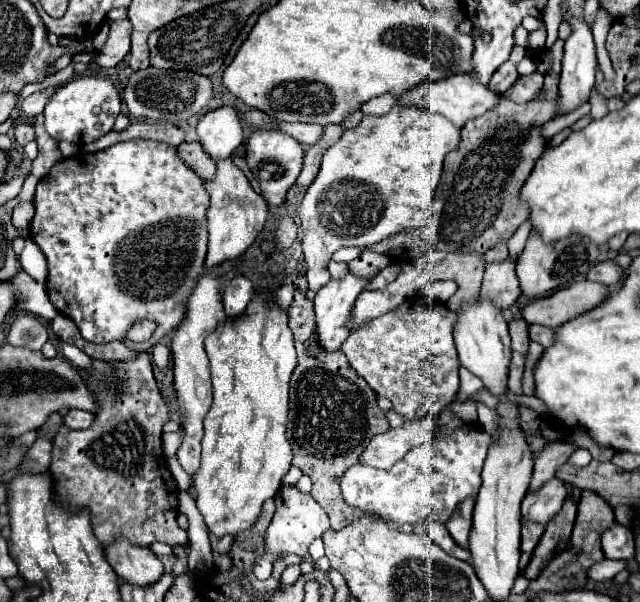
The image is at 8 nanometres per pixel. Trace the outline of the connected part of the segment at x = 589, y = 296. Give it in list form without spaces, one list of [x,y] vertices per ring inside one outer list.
[[[582,280],[574,282],[568,288],[562,288],[554,292],[548,298],[540,298],[524,306],[524,320],[528,324],[542,324],[542,326],[562,326],[570,318],[576,318],[578,314],[584,314],[586,310],[600,306],[606,302],[606,296],[610,296],[610,290],[598,282]]]

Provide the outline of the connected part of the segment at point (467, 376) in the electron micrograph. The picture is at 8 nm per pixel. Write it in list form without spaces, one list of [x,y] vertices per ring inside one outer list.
[[[460,368],[460,388],[458,388],[458,398],[456,402],[468,402],[470,394],[478,392],[482,388],[482,380],[476,378],[474,374],[470,374],[468,370]]]

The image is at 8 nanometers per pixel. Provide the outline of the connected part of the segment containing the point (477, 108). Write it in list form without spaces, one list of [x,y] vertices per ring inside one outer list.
[[[456,74],[456,76],[450,76],[440,82],[428,82],[428,84],[416,86],[398,98],[398,104],[418,106],[418,108],[430,110],[430,114],[442,114],[444,118],[454,122],[454,126],[458,126],[458,128],[462,128],[464,122],[478,118],[478,116],[486,114],[488,110],[494,110],[494,106],[498,106],[498,102],[500,102],[498,94],[494,94],[492,90],[488,90],[486,86],[482,86],[478,82],[472,82],[472,78],[466,74]]]

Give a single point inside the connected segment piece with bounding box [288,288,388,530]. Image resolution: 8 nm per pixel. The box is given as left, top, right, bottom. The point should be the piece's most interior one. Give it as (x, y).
(333, 414)

